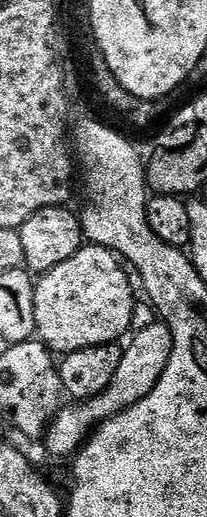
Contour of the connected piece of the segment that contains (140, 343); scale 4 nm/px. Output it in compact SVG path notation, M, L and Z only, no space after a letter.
M164 322L146 323L138 327L136 332L137 337L130 344L124 345L123 362L119 362L119 374L115 374L111 386L107 386L107 390L103 390L101 396L84 402L70 403L70 408L69 405L62 407L53 423L49 425L43 443L49 447L51 455L76 457L81 451L82 444L93 435L98 424L135 406L135 402L147 398L147 394L155 390L159 378L163 378L163 370L167 370L167 362L171 362L173 335L169 325Z

